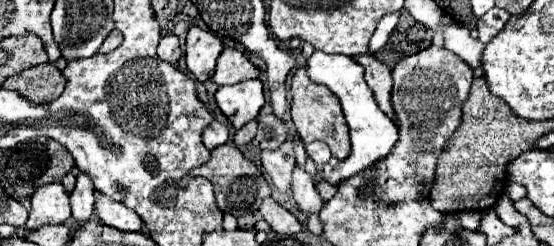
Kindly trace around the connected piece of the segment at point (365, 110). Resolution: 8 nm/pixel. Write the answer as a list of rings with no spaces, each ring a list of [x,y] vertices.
[[[315,50],[307,60],[307,76],[317,84],[325,84],[327,88],[331,88],[337,94],[337,98],[341,100],[345,120],[349,124],[349,132],[351,132],[351,154],[349,154],[349,158],[345,158],[343,162],[339,162],[333,168],[329,182],[333,186],[337,186],[339,182],[343,182],[359,172],[375,168],[377,160],[385,158],[393,150],[393,146],[399,140],[399,132],[397,132],[397,126],[393,124],[393,120],[387,118],[381,112],[381,108],[377,106],[377,100],[363,78],[361,64],[357,64],[351,56],[337,56],[337,54],[325,54],[321,50]]]

